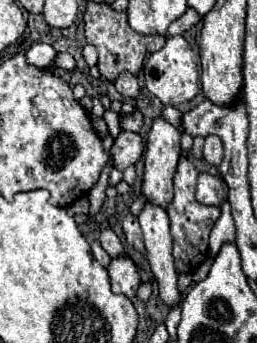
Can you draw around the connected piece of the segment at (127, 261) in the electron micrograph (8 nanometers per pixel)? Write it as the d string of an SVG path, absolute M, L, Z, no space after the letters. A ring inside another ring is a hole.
M125 256L113 258L107 270L109 270L113 292L115 294L123 294L129 300L133 300L137 296L137 288L141 284L135 262L131 258L125 258Z

